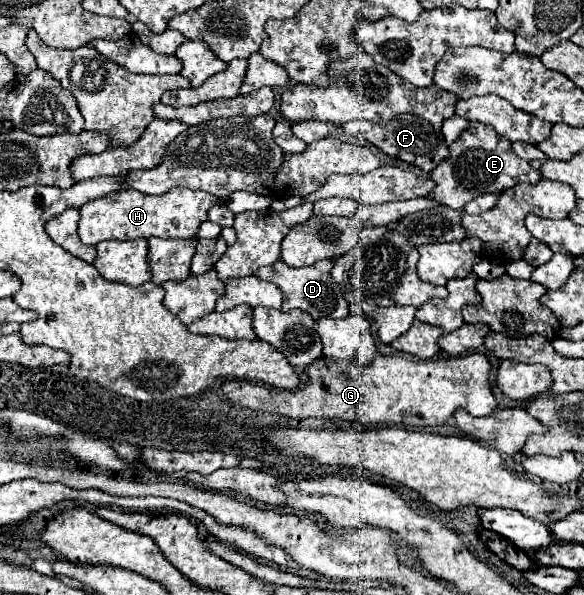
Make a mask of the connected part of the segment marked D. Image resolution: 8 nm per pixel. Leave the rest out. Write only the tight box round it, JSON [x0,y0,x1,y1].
[256,259,348,319]

